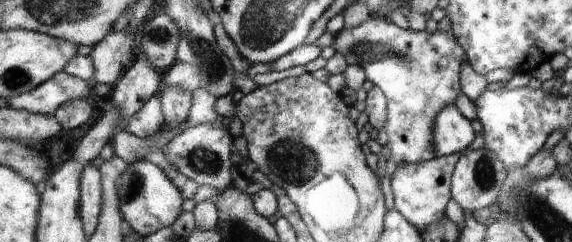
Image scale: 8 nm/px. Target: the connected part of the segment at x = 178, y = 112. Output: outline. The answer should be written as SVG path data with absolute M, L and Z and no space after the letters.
M163 87L160 95L161 111L166 128L177 129L178 125L188 121L192 105L192 92L184 91L180 87Z

